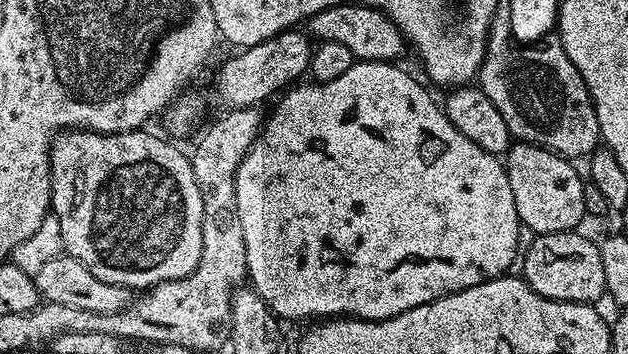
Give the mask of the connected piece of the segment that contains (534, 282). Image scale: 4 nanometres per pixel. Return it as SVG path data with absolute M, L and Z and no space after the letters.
M576 230L539 234L532 240L534 242L529 247L524 247L520 273L528 286L539 292L539 296L560 302L590 304L600 303L600 298L606 297L607 276L603 276L603 256L598 243L582 238Z

